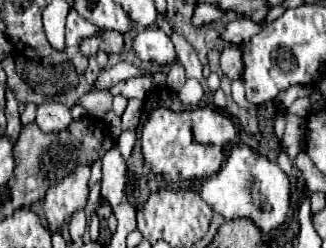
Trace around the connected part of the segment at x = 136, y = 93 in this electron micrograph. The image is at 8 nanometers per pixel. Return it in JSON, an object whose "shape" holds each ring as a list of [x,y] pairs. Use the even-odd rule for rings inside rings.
{"shape":[[[131,78],[131,80],[127,80],[127,82],[119,82],[117,86],[113,86],[109,92],[113,94],[113,96],[117,96],[117,94],[121,94],[121,96],[125,96],[125,98],[145,98],[147,96],[147,92],[151,90],[151,80],[149,78]]]}

